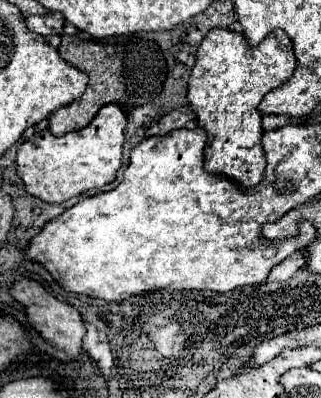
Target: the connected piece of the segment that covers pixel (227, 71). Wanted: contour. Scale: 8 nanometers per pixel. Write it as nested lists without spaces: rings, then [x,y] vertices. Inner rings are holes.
[[[213,28],[203,38],[199,52],[197,52],[197,62],[191,70],[187,98],[197,114],[199,126],[207,130],[207,146],[205,146],[205,170],[207,172],[227,176],[245,188],[257,186],[261,182],[267,162],[265,162],[265,154],[261,146],[263,128],[261,128],[261,112],[257,106],[269,90],[281,86],[287,78],[291,78],[293,70],[295,70],[293,44],[283,30],[271,32],[257,46],[249,46],[243,34],[237,34],[225,28]]]

